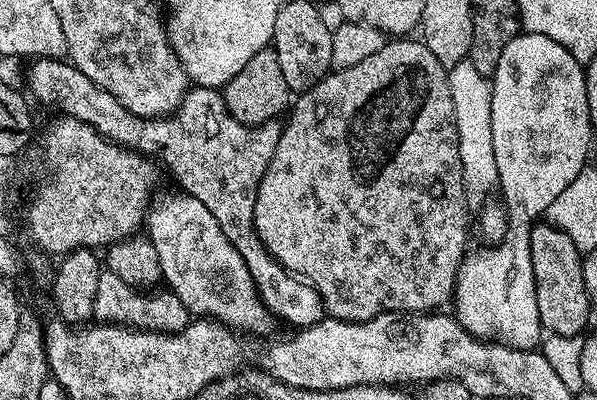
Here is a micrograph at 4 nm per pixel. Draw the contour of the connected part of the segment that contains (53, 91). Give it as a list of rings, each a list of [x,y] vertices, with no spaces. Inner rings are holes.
[[[34,58],[29,61],[30,69],[25,69],[24,84],[30,87],[29,95],[35,101],[39,100],[46,108],[55,108],[55,113],[71,116],[88,126],[92,126],[105,140],[110,140],[122,148],[130,148],[134,152],[141,152],[147,158],[162,159],[161,167],[174,175],[174,180],[179,184],[181,191],[187,196],[195,196],[208,208],[212,218],[220,222],[220,230],[240,250],[244,262],[258,287],[258,295],[266,303],[266,309],[277,319],[281,318],[292,324],[294,328],[307,328],[316,322],[325,319],[325,308],[322,305],[320,294],[303,282],[299,277],[281,268],[268,254],[268,250],[260,242],[254,229],[254,207],[256,206],[256,190],[260,186],[260,178],[264,178],[264,170],[268,170],[268,162],[272,162],[272,154],[276,154],[276,142],[280,142],[282,124],[278,120],[270,120],[261,126],[251,126],[236,122],[224,102],[221,91],[217,88],[191,87],[182,105],[170,115],[161,118],[147,118],[132,114],[132,110],[124,110],[112,94],[100,90],[88,74],[84,74],[72,62],[62,58]]]

